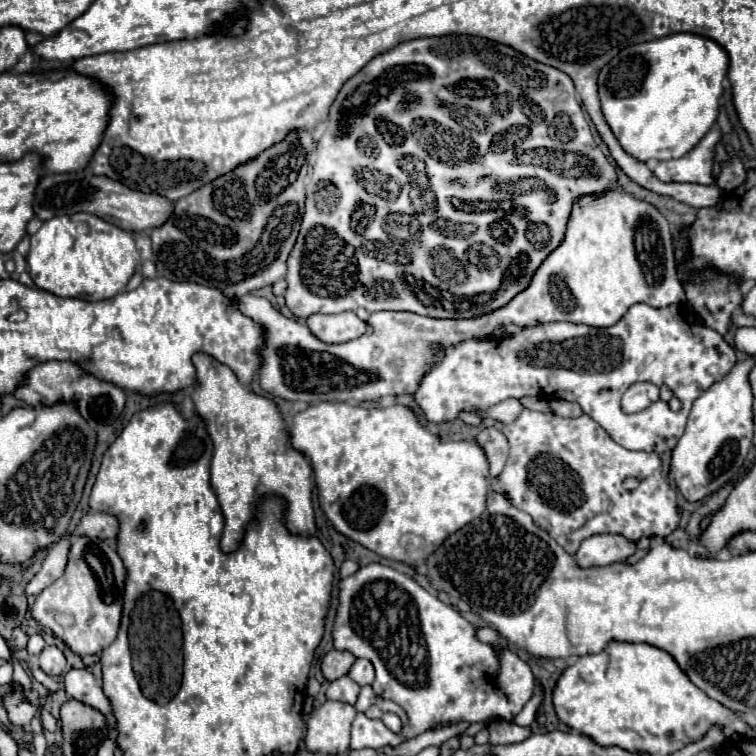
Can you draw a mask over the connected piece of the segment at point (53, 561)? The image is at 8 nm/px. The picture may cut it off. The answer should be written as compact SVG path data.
M63 535L47 553L47 557L43 559L41 569L37 571L37 575L31 579L31 583L27 585L25 593L27 595L39 595L45 587L49 587L53 581L57 581L63 575L63 569L67 567L67 555L71 549L71 535Z

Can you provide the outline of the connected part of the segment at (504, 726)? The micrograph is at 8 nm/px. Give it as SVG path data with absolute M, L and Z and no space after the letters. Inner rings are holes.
M493 721L489 725L489 743L491 745L509 745L509 743L519 743L525 741L531 735L531 727L521 727L515 721Z

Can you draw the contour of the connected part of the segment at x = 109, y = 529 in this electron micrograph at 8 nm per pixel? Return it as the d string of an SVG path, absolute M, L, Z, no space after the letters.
M87 513L77 527L73 529L73 535L77 537L99 537L99 539L115 539L119 531L119 523L109 513Z

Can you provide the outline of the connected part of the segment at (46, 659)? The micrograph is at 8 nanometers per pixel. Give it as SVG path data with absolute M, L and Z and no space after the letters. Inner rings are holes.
M47 645L39 655L39 665L47 675L57 677L57 675L61 675L65 671L67 661L65 661L65 655L57 647L49 647Z

